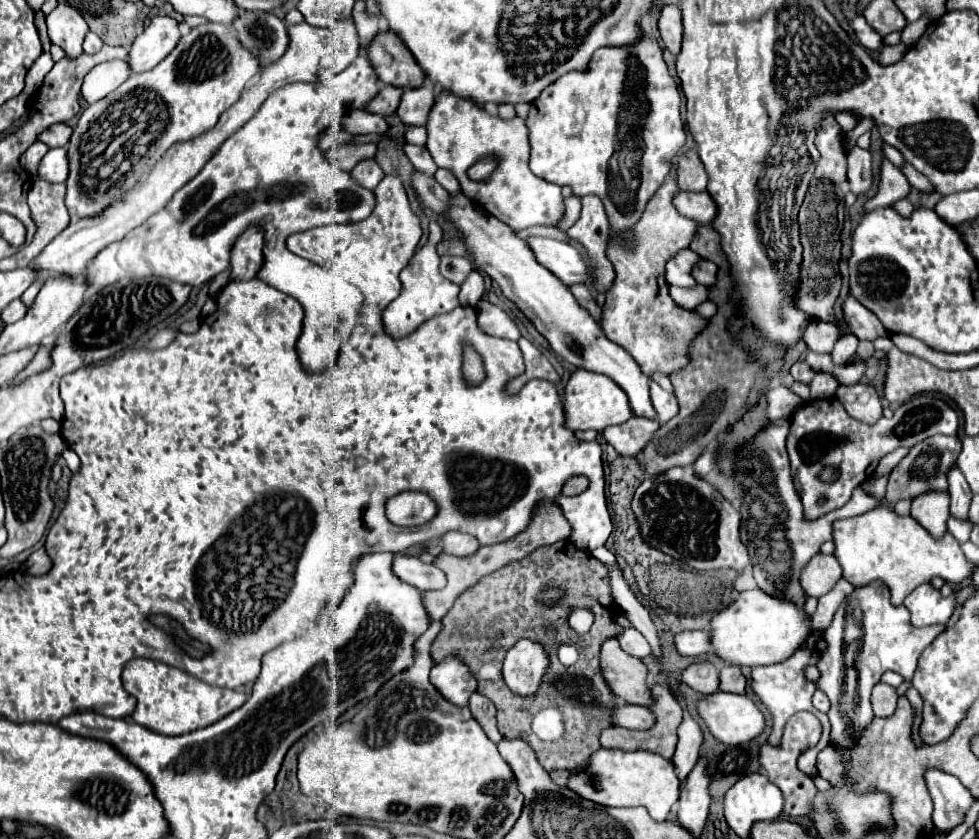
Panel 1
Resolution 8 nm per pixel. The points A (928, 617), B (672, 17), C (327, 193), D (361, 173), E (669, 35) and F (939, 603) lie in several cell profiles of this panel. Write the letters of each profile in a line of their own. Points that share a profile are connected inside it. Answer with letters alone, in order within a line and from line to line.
A F
B E
C
D

